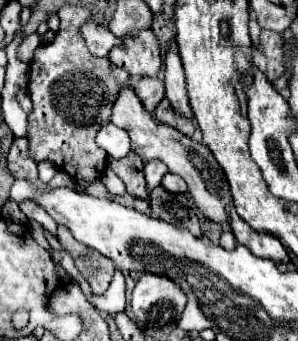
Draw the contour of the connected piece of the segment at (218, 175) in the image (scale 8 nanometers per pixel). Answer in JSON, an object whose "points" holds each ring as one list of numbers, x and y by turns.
{"points":[[124,89,118,101,114,103,112,123,128,131,132,149,144,163,158,159,168,165,170,173,178,173,180,177,184,177,184,181,188,183,190,195,196,199,196,205,208,219,218,221,218,223,226,221,226,207,232,203,232,197,228,193,228,181,226,181,222,167,214,159,212,151,204,143,198,143,182,135,178,129,172,129,166,123,160,123,152,113,144,109,142,101,136,97,132,89]]}

